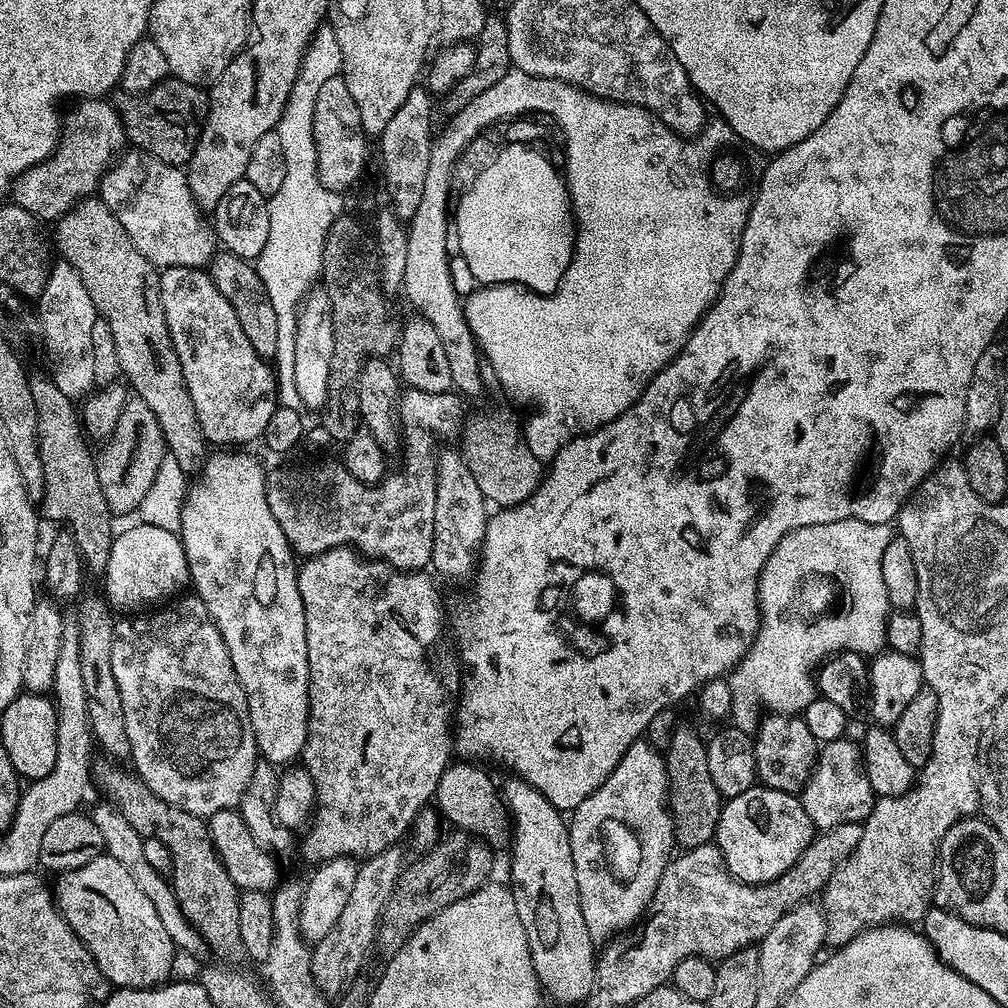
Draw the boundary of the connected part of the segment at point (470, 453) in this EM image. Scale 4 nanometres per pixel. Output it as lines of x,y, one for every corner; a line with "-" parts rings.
476,416
471,420
472,417
463,425
458,448
466,466
470,466
470,474
474,474
474,482
478,482
478,490
497,509
526,502
542,483
542,462
530,454
521,429
507,424
500,416

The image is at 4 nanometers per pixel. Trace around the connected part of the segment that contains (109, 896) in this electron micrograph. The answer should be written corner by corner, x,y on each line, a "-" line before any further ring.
106,854
94,858
94,862
86,862
86,866
78,866
74,870
63,873
54,884
56,907
78,939
90,950
94,962
109,982
116,988
154,988
169,979
172,963
178,957
178,949
172,943
170,934
162,926
157,911
154,910
150,898
142,894
138,882
126,871
126,866
118,862
118,858
110,858

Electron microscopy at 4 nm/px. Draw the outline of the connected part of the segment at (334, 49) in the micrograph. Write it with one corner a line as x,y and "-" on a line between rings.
331,23
321,24
320,29
312,35
310,46
302,58
302,66
298,70
298,78
294,78
294,90
290,90
290,98
286,98
286,110
282,110
282,118
276,123
274,131
282,142
282,155
286,157
286,178
282,178
282,186
274,195
268,197
270,209
270,235
266,237
266,246
262,246
262,254
255,260
256,269
262,278
262,286
266,286
266,294
270,298
270,306
274,306
274,315
278,318
278,350
274,357
274,371
278,383
278,404
281,408
305,411
301,395
294,386
294,334
296,333
296,316
300,312
300,304
304,297
312,291
322,272
324,262
324,239
334,219
332,200
334,193
320,180
318,174
318,150
314,142
314,106
318,103
318,94
322,85
330,78
341,75
342,49
338,46
338,38

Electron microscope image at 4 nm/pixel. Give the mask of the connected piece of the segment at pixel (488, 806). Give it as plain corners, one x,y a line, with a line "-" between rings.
468,760
457,762
449,763
442,778
438,778
435,807
442,816
444,814
443,819
448,819
457,829
480,836
491,847
498,848
503,843
505,845
510,838
510,817
499,787
480,767
474,765
477,763

